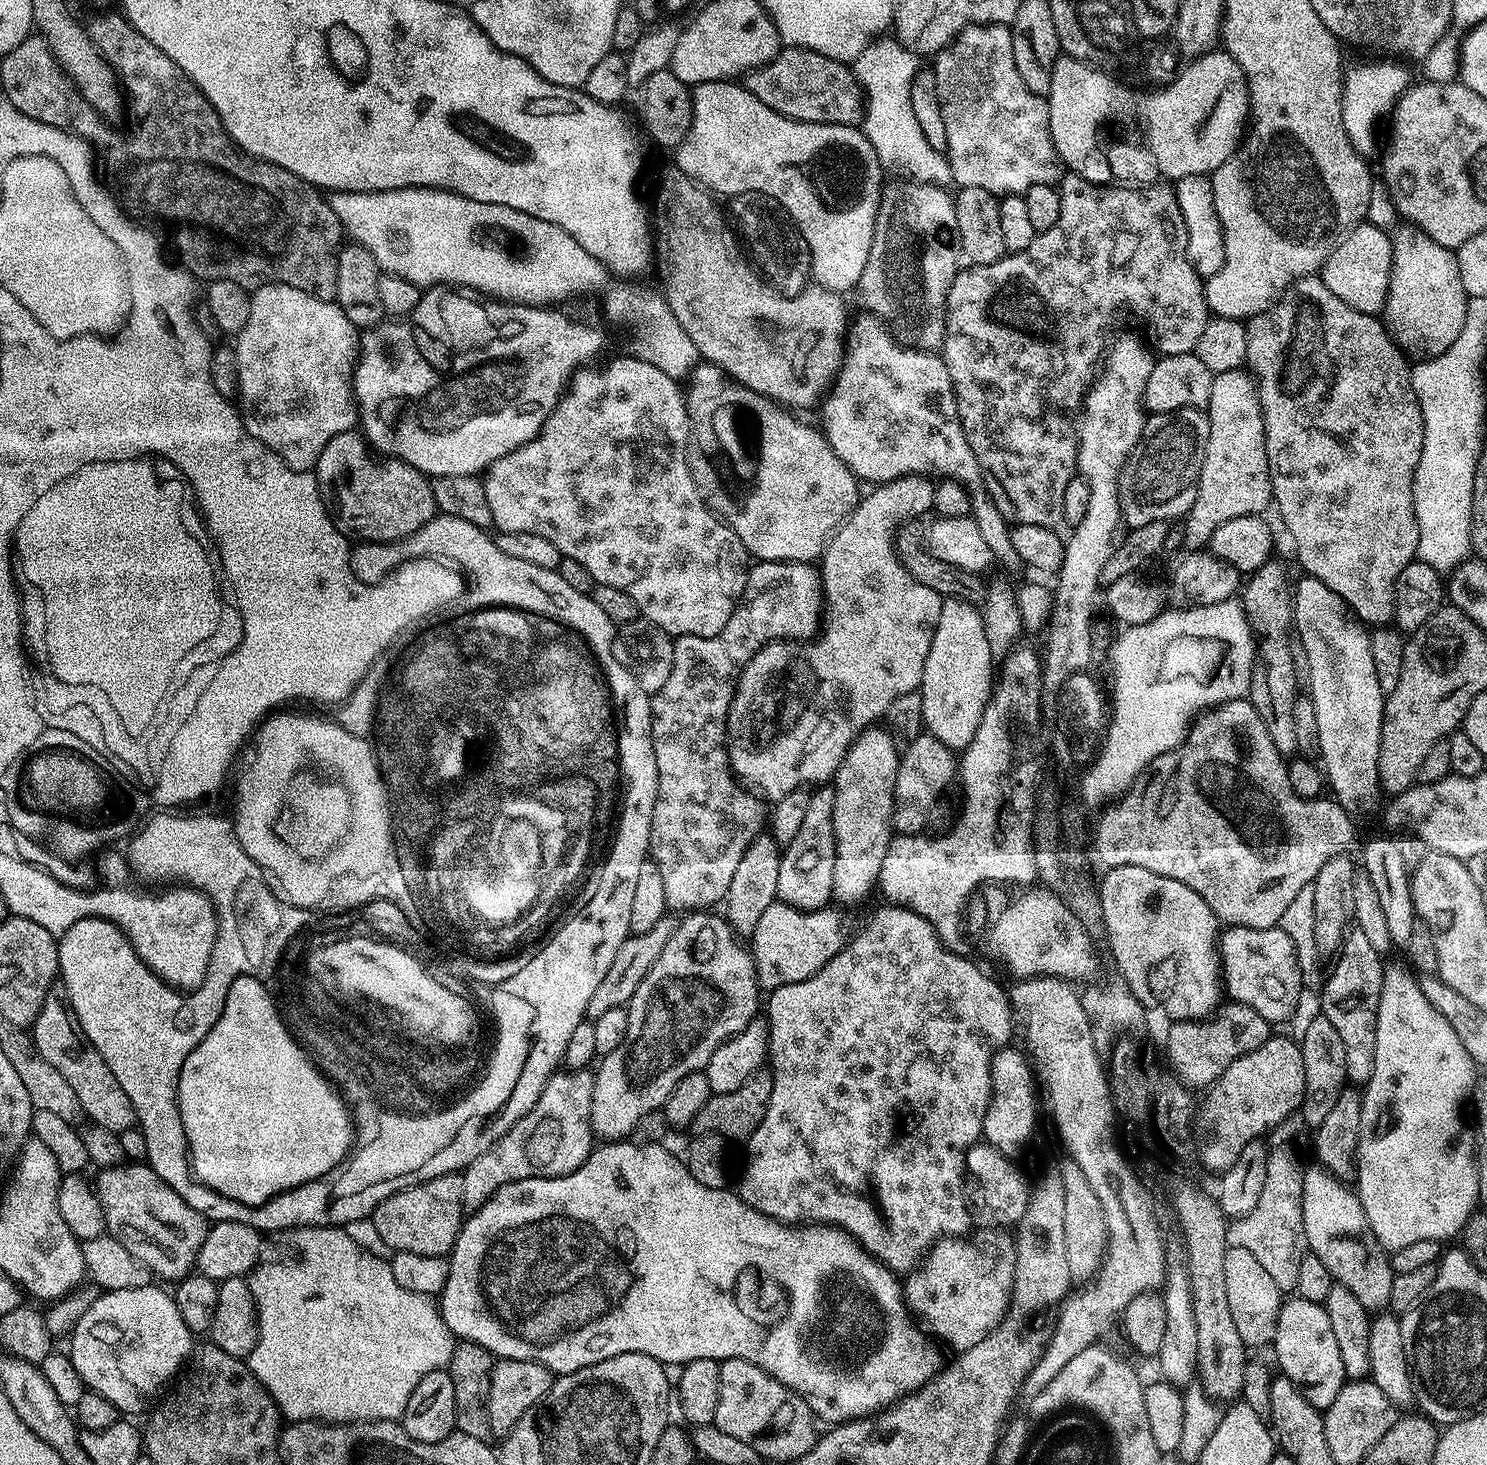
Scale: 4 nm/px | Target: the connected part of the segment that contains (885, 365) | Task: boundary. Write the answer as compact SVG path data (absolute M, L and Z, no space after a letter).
M867 314L861 317L861 320L851 321L840 375L822 404L822 431L834 454L842 458L857 481L869 480L869 485L872 486L903 476L933 474L932 472L938 472L939 477L959 480L970 486L979 485L982 480L980 467L960 425L956 395L943 355L903 347L875 317Z

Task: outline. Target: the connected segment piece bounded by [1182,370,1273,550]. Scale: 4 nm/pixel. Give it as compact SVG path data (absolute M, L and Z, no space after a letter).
M1244 370L1215 373L1206 415L1210 438L1206 442L1198 494L1182 520L1185 524L1183 547L1188 550L1200 550L1211 545L1214 530L1218 530L1222 522L1255 516L1263 513L1267 504L1269 507L1273 503L1264 419L1255 379Z

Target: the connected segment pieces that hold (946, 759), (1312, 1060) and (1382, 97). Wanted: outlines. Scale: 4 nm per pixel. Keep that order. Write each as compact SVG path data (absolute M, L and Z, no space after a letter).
M927 734L911 741L903 749L896 771L896 794L892 805L892 827L901 836L919 836L925 831L924 819L944 792L944 787L958 772L958 760L953 749Z
M1316 1014L1316 1017L1305 1026L1304 1033L1298 1036L1298 1043L1302 1050L1304 1067L1304 1097L1298 1109L1298 1116L1309 1124L1309 1129L1314 1130L1322 1122L1326 1122L1330 1110L1346 1090L1348 1084L1346 1046L1342 1046L1338 1030L1334 1030L1333 1024L1322 1014Z
M1400 62L1388 63L1392 64L1356 64L1342 76L1342 122L1354 150L1365 158L1372 158L1376 152L1376 127L1380 119L1399 102L1400 95L1408 88L1408 72L1403 68L1405 65Z

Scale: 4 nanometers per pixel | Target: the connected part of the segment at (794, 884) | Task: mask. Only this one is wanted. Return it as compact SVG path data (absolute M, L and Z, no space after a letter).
M820 786L810 795L810 803L802 818L802 826L794 842L783 845L778 866L778 890L776 899L789 904L799 912L819 912L829 907L834 886L834 798L836 789Z

